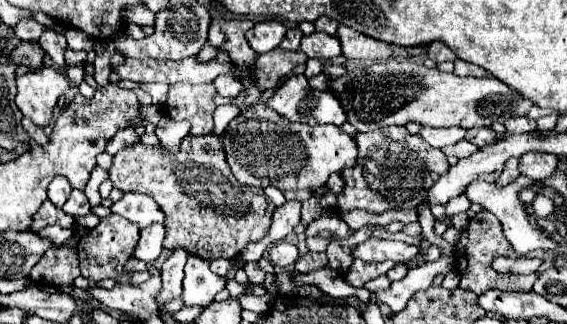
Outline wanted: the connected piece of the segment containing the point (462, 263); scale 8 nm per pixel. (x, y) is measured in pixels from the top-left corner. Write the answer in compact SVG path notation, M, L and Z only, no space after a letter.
M482 211L474 217L468 219L468 227L462 231L458 243L456 243L456 267L460 269L460 287L474 291L476 295L488 291L488 289L500 289L500 291L532 291L534 281L538 279L538 273L532 275L512 275L512 273L496 273L492 269L492 261L498 255L506 255L506 257L516 257L514 249L510 247L510 243L504 239L502 235L502 225L500 221L490 215L488 211Z

